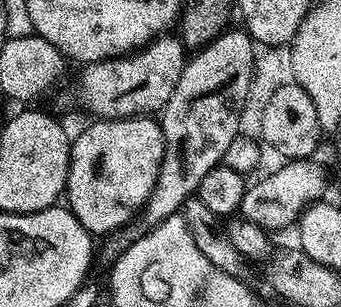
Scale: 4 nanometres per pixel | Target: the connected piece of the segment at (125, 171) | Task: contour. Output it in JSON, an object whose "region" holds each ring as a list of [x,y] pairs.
{"region":[[[156,117],[93,120],[78,138],[76,135],[72,139],[69,147],[69,175],[64,193],[69,198],[67,209],[90,234],[112,235],[120,226],[127,226],[144,207],[155,188],[164,151],[163,132]]]}

